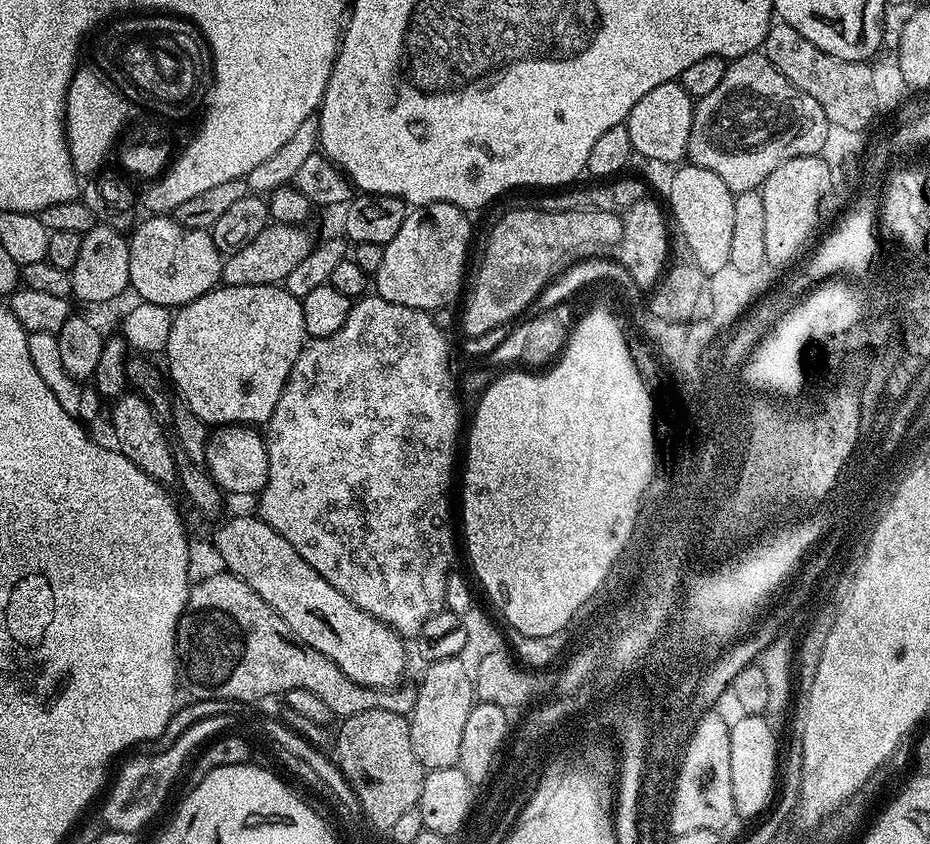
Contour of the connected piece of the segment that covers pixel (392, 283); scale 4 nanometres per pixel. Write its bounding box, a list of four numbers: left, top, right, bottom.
[374,204,472,310]

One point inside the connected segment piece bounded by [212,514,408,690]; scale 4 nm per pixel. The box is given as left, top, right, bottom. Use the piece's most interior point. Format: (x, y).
(323, 618)

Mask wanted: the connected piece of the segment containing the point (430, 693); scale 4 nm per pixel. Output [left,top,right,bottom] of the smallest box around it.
[410,658,474,770]

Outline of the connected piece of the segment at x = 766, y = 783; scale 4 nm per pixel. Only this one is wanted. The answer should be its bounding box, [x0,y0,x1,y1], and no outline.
[728,715,778,818]

